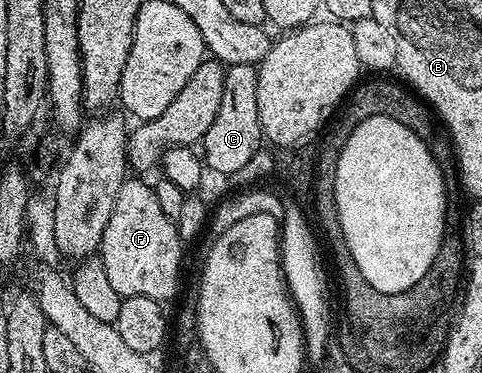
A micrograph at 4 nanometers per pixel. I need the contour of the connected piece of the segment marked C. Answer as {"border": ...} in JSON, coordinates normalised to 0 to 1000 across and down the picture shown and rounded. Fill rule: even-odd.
{"border":[[[481,172],[467,190],[467,252],[459,252],[459,295],[450,295],[450,316],[442,316],[442,338],[417,378],[417,426],[432,453],[456,461],[463,472],[479,472],[504,448],[519,442],[537,405],[541,316],[533,316],[533,209],[537,188],[525,172]]]}

